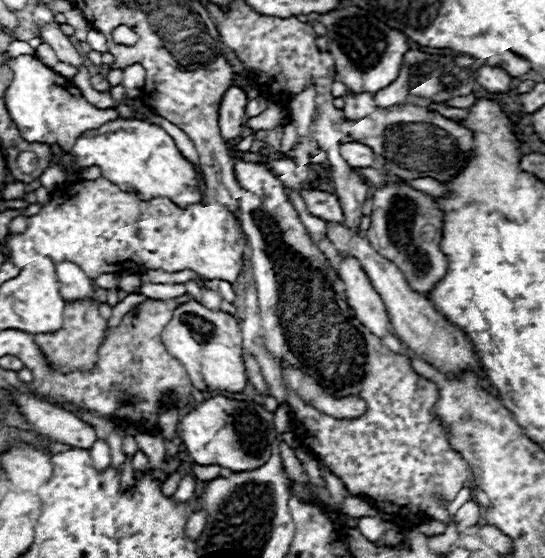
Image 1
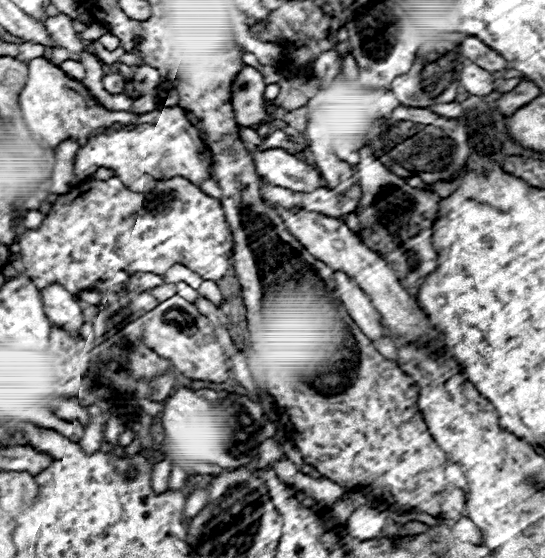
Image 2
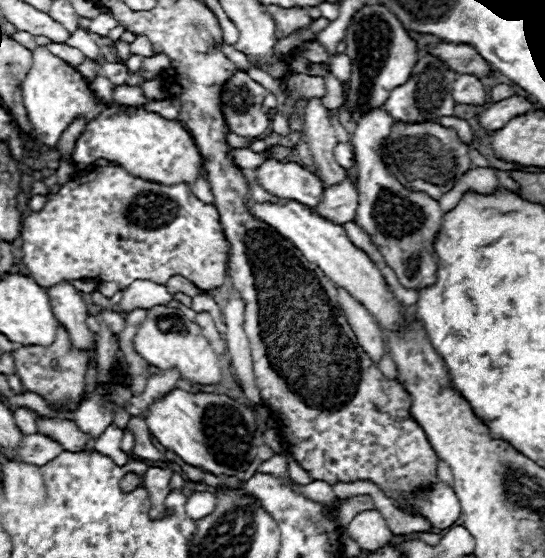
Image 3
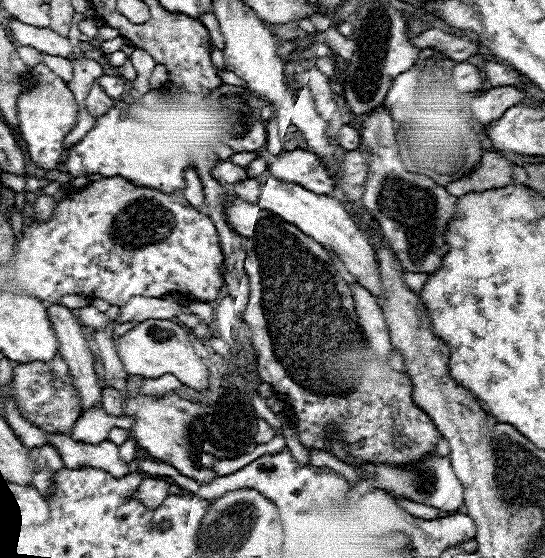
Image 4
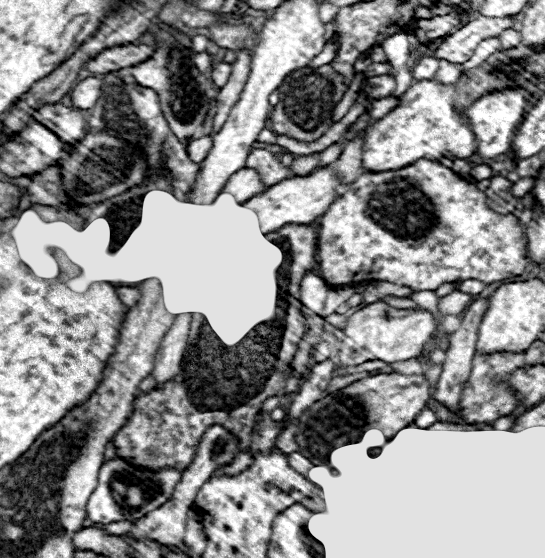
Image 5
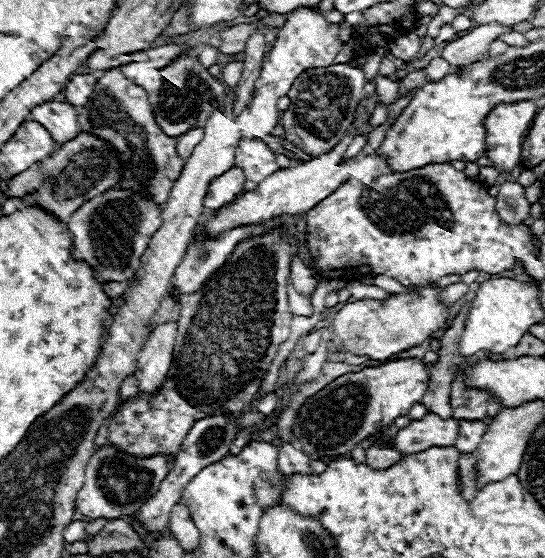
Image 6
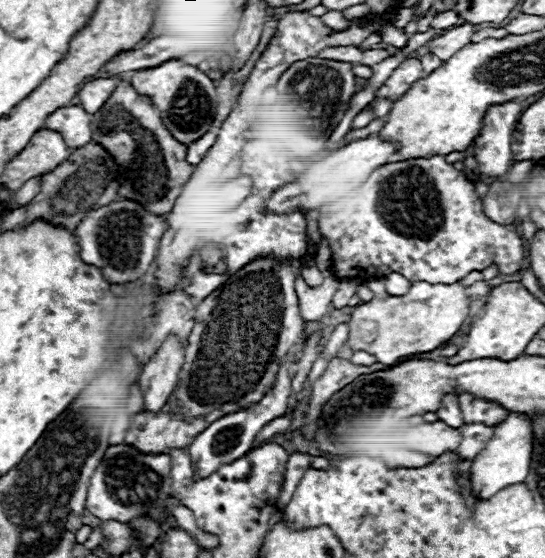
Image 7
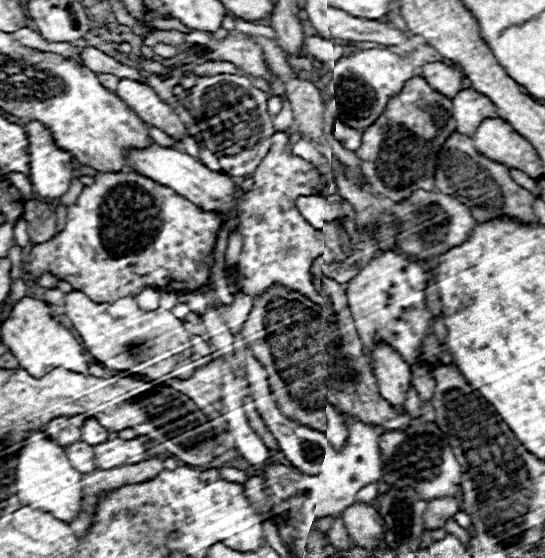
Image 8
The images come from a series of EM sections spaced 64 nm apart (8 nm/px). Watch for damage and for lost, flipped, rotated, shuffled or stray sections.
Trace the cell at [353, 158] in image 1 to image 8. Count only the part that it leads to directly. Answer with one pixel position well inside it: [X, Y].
[352, 139]

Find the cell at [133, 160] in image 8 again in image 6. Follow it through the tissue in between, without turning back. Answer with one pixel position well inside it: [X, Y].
[293, 191]

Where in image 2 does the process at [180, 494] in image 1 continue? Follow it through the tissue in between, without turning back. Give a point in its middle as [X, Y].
[178, 478]

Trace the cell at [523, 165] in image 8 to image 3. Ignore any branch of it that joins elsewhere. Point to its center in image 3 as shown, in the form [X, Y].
[538, 140]

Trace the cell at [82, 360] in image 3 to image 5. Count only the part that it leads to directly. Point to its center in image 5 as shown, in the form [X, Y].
[481, 402]

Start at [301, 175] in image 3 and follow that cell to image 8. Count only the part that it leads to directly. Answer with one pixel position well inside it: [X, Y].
[315, 210]

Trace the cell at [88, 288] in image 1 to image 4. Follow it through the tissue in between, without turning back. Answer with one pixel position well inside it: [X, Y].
[74, 348]

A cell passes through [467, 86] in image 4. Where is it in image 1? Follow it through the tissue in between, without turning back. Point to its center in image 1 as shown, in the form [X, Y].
[495, 81]

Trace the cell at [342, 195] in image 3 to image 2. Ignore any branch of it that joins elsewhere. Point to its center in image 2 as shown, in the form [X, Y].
[324, 199]

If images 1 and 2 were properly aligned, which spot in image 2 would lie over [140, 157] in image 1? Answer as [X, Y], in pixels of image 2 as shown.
[158, 141]

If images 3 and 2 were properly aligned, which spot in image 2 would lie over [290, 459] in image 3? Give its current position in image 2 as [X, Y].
[293, 449]

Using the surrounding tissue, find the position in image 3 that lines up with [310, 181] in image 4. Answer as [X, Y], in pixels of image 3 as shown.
[306, 195]

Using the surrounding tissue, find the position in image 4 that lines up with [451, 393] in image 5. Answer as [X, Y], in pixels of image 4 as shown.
[89, 407]

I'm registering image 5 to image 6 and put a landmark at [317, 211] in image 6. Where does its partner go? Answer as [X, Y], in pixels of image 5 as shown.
[328, 215]

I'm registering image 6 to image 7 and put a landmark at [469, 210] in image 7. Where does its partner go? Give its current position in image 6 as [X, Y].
[480, 214]

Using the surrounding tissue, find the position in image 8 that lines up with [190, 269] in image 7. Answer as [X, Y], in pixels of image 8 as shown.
[355, 252]

